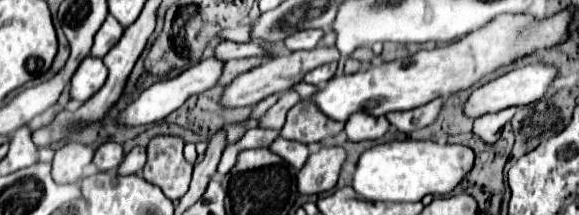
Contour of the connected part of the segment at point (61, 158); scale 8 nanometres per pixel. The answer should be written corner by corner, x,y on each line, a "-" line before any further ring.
65,143
55,151
51,161
51,175
57,183
75,183
83,177
83,169
93,159
93,147
81,143

